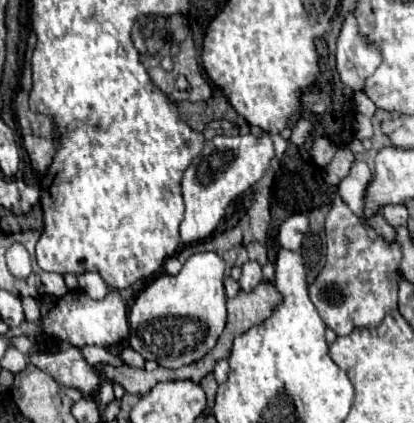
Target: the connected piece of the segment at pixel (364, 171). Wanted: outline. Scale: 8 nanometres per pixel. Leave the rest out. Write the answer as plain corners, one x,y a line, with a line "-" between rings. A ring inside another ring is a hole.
355,161
353,167
351,167
351,173
337,187
341,199
351,207
351,211
357,217
363,217
363,211
365,211
365,187
371,181
373,181
371,169
365,163

